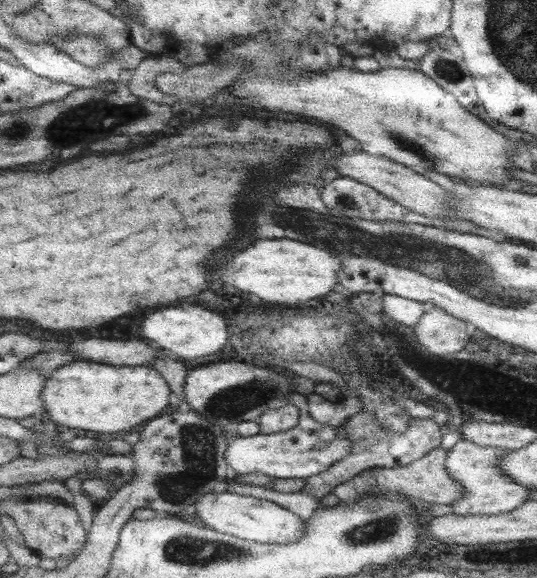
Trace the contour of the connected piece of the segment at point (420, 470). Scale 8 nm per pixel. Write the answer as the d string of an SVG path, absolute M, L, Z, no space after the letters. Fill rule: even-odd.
M437 447L431 453L425 455L422 459L416 460L410 465L383 468L372 467L364 470L363 473L355 475L354 478L348 480L335 487L334 494L342 502L343 499L349 498L357 501L359 495L366 497L367 495L385 494L388 491L396 491L399 495L404 495L406 499L418 499L429 504L446 505L449 508L457 503L459 499L465 496L464 488L459 481L453 478L453 475L447 468L448 450Z

